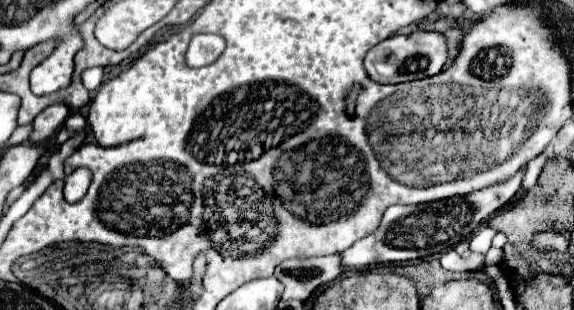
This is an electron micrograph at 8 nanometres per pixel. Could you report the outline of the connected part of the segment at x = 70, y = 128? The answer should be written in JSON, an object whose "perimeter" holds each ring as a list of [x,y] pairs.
{"perimeter":[[[70,114],[68,120],[64,122],[64,126],[58,130],[58,136],[54,138],[54,142],[62,144],[62,142],[66,142],[70,136],[74,136],[76,132],[82,132],[82,130],[86,130],[86,118],[80,116],[80,114]]]}

